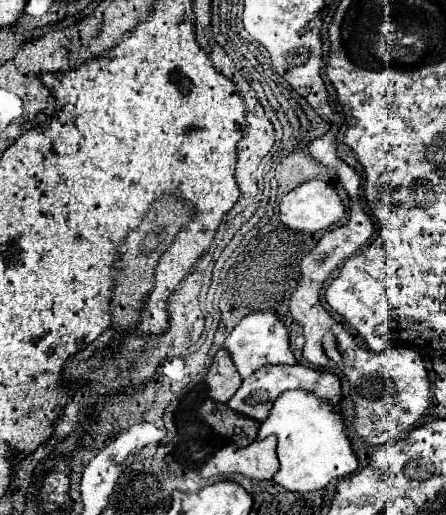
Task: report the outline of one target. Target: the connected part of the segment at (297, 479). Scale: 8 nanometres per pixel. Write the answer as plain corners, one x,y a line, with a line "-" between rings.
284,391
276,399
268,419
258,431
258,439
270,435
276,435
278,439
276,453
280,461
280,471
274,475
274,483
286,491
316,491
326,487
332,479
346,477
358,469
358,457
350,447
340,411
306,391

